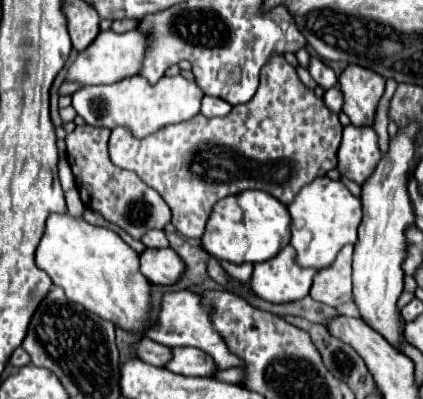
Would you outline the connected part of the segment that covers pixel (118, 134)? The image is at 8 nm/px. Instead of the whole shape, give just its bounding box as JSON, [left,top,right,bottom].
[109,55,341,239]

